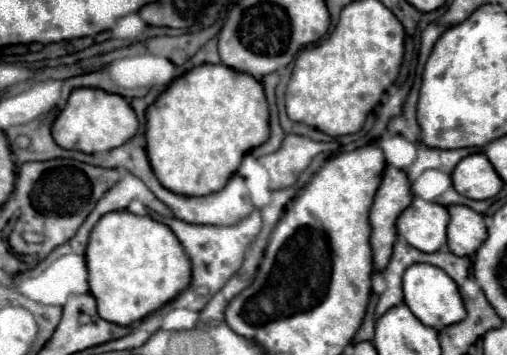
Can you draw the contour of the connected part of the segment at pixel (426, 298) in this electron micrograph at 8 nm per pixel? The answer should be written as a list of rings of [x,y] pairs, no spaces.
[[[416,263],[410,265],[402,277],[402,291],[404,291],[404,303],[408,309],[428,327],[440,331],[448,325],[454,325],[456,321],[462,321],[466,317],[466,309],[458,291],[458,285],[434,265],[428,263]]]

